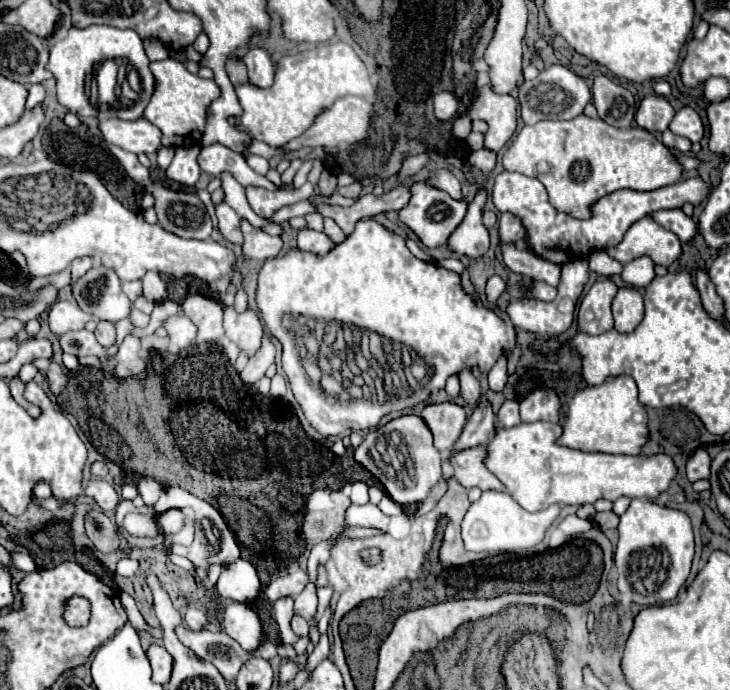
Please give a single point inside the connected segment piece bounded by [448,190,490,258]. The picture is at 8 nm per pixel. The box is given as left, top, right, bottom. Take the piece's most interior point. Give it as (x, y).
(471, 238)

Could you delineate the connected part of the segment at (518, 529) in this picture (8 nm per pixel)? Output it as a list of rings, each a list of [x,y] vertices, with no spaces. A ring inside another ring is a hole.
[[[486,490],[486,492],[482,492],[482,496],[476,502],[470,504],[470,508],[462,520],[464,546],[470,552],[492,552],[492,554],[520,552],[520,550],[532,548],[538,542],[542,542],[544,532],[558,518],[558,514],[560,514],[558,504],[554,504],[546,510],[540,510],[540,512],[528,512],[508,492]]]

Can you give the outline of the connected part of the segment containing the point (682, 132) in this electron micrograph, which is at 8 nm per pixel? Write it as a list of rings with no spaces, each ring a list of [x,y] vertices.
[[[683,107],[670,122],[670,130],[678,136],[684,136],[692,142],[700,142],[704,138],[704,122],[700,114],[690,107]]]

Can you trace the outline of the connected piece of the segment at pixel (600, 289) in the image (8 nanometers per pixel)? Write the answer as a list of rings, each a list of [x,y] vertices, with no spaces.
[[[610,278],[596,280],[582,298],[578,308],[578,330],[586,334],[600,334],[614,328],[610,304],[618,286]]]

